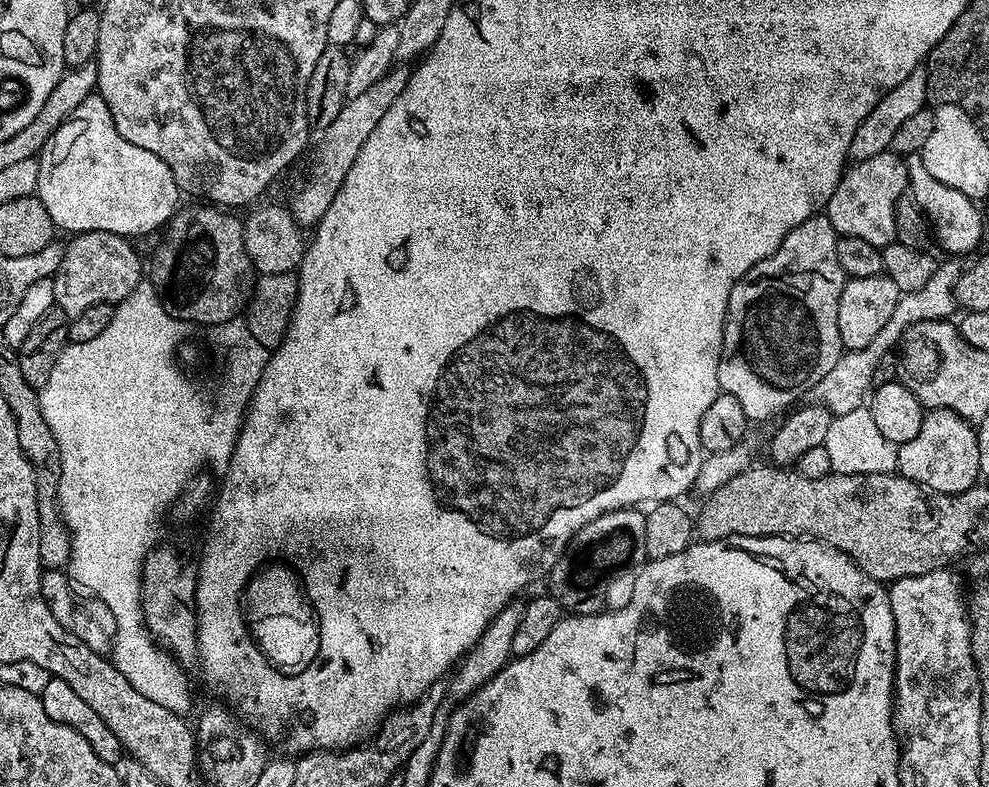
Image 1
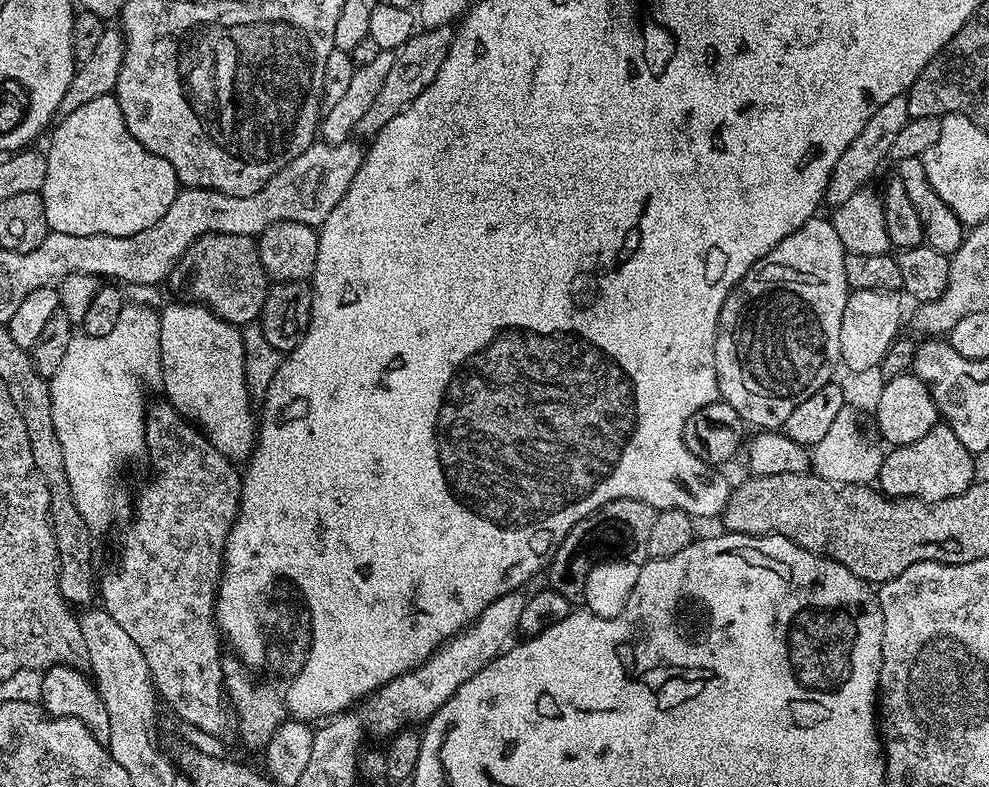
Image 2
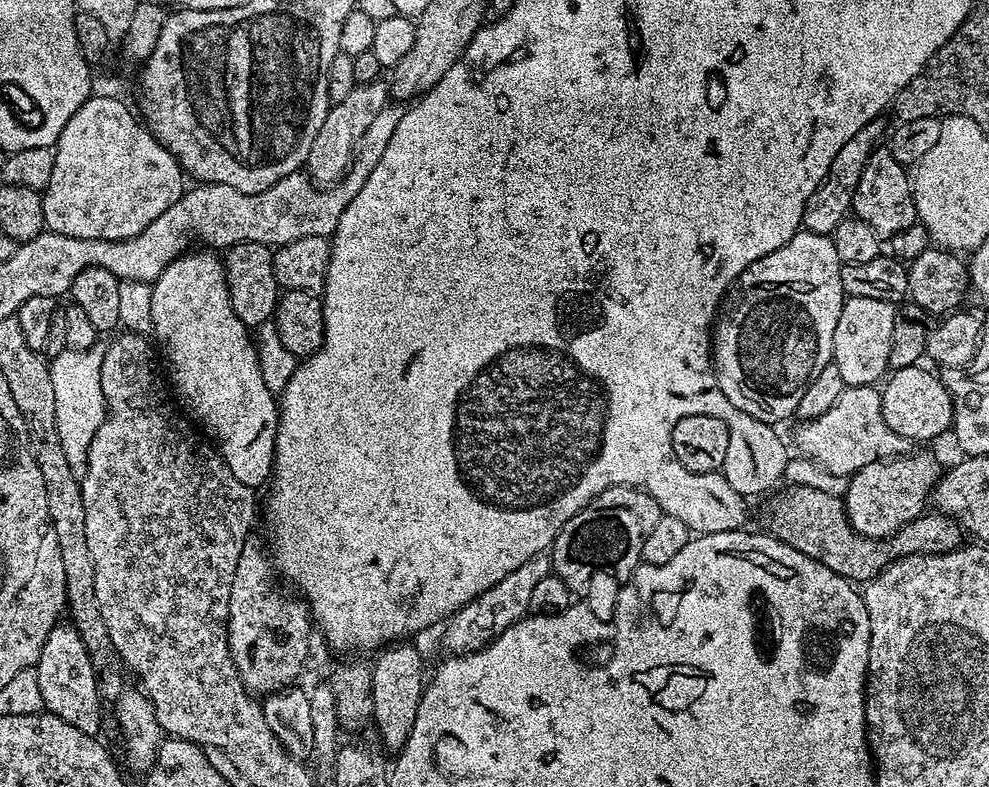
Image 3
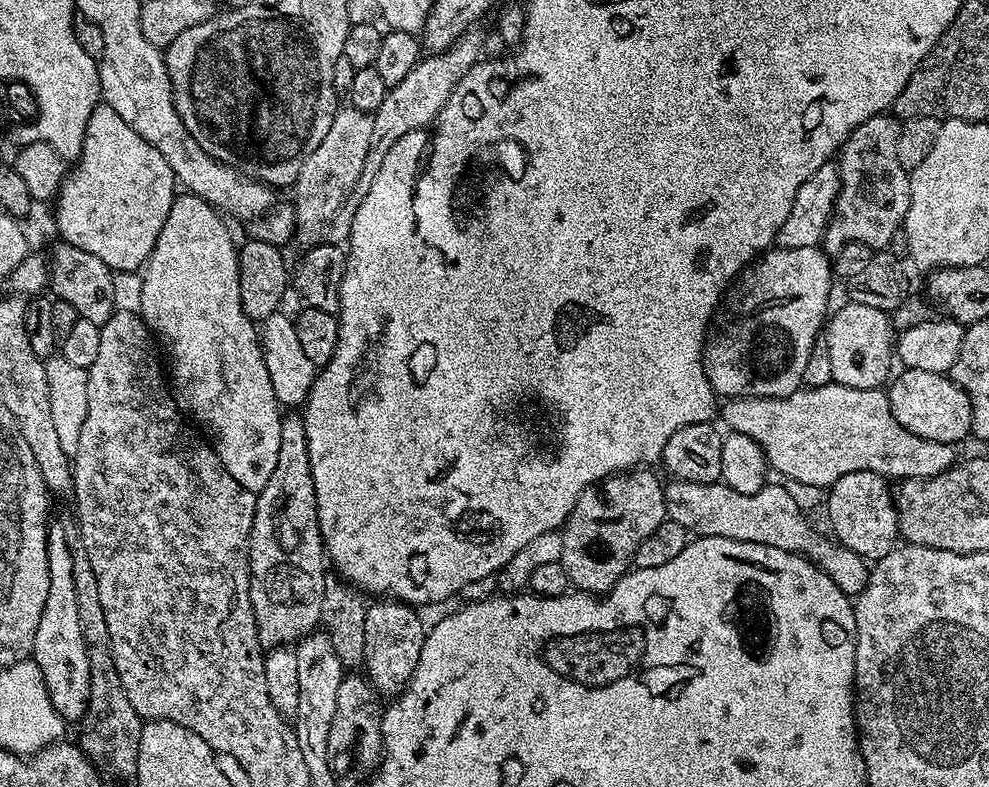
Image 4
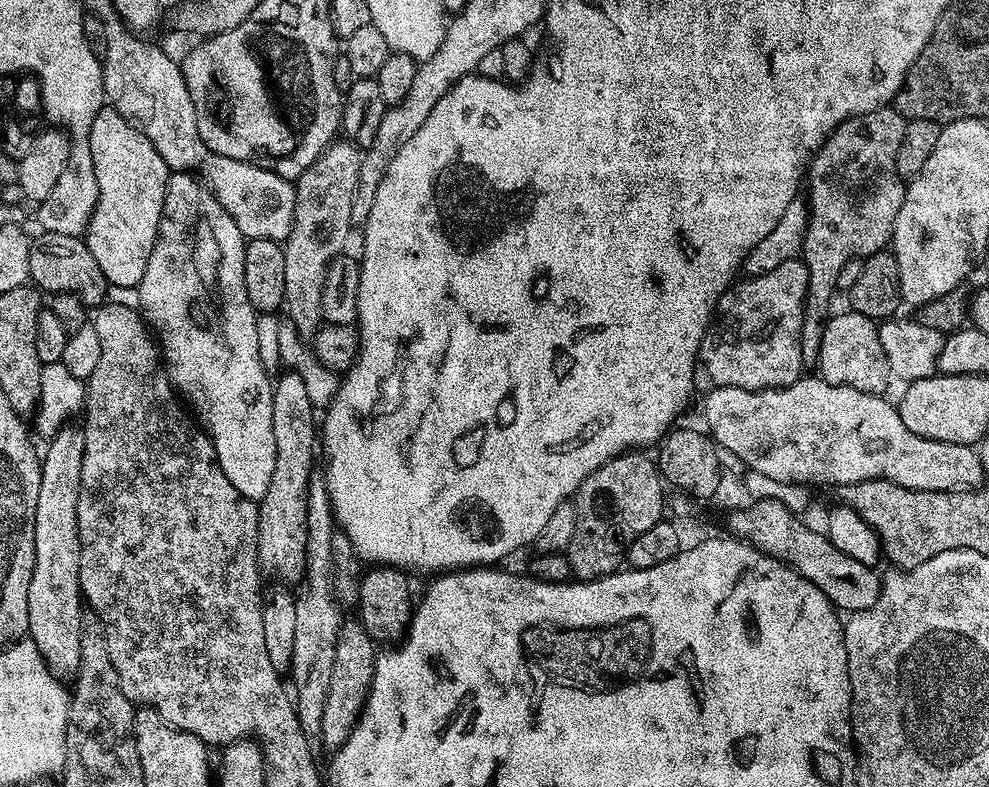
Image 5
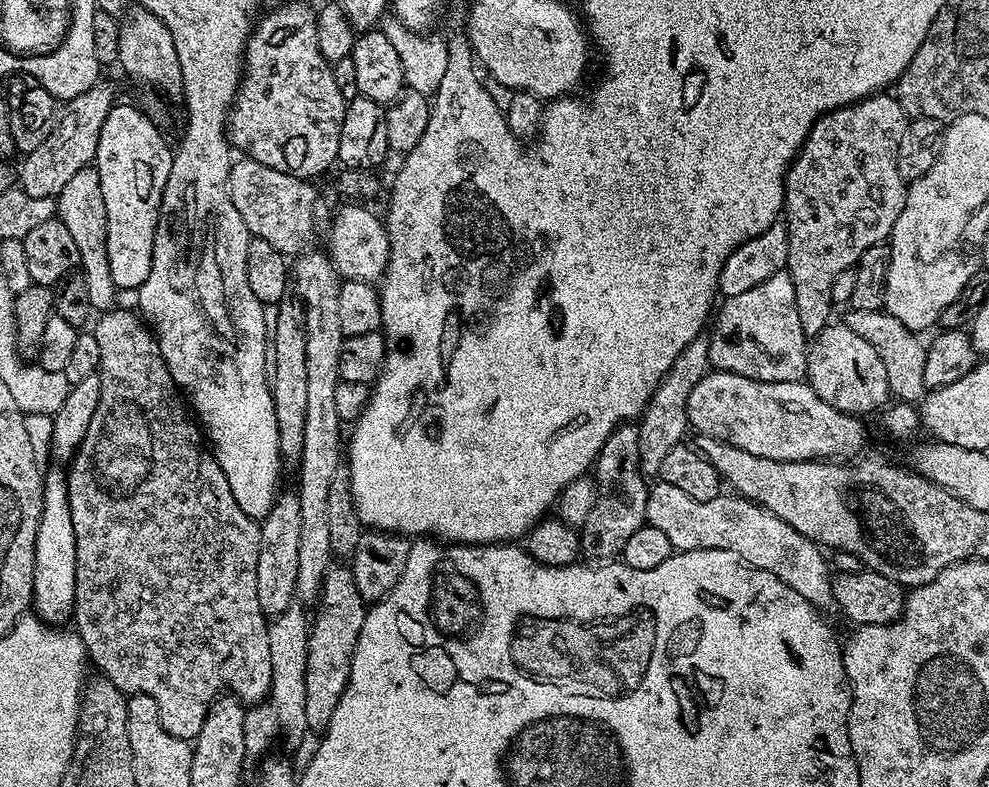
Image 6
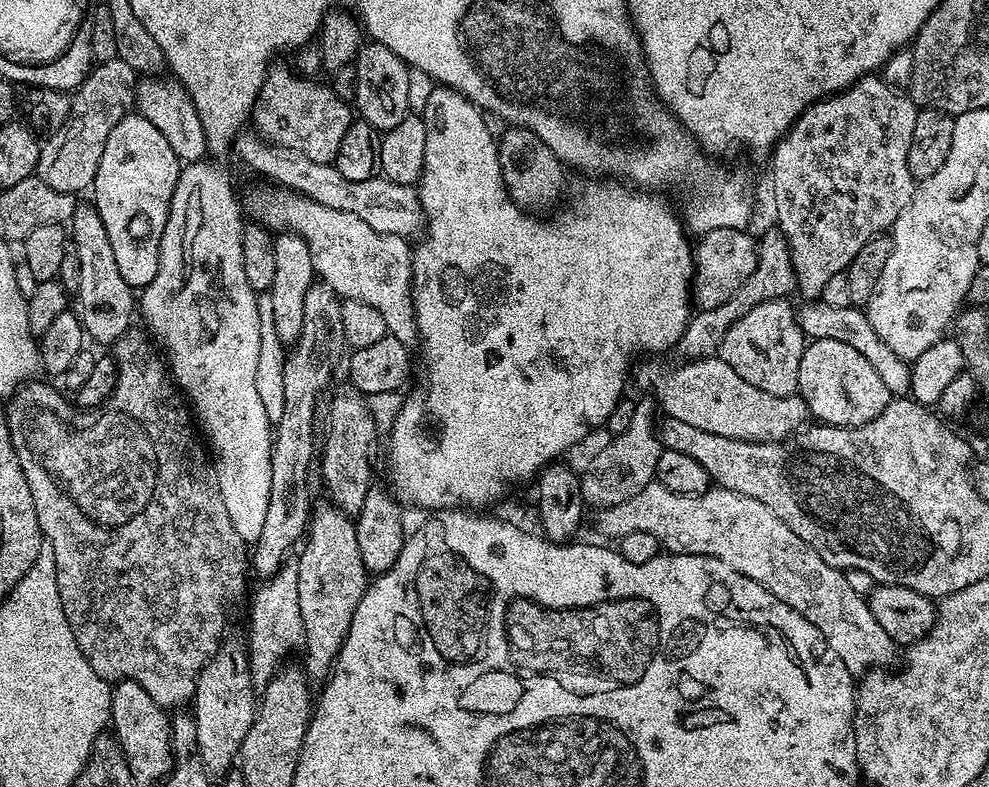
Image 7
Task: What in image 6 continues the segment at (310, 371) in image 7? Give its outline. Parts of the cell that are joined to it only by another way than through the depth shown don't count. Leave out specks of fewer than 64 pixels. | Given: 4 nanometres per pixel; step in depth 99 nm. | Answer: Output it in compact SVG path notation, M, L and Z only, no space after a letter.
M281 491L272 509L266 513L260 524L260 549L258 550L258 606L262 606L265 617L282 614L294 603L298 582L298 530L302 530L302 514L298 510L295 491Z

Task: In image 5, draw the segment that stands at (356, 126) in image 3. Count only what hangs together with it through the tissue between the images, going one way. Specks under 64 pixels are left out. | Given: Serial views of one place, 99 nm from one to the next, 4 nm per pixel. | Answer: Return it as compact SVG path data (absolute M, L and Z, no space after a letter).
M333 142L325 148L323 154L306 169L295 181L296 213L287 240L283 241L286 258L286 294L283 307L288 308L287 319L296 323L296 329L305 338L315 337L324 320L324 283L328 267L333 260L345 251L348 231L352 228L352 211L356 208L356 191L360 188L360 152L355 143L339 144Z

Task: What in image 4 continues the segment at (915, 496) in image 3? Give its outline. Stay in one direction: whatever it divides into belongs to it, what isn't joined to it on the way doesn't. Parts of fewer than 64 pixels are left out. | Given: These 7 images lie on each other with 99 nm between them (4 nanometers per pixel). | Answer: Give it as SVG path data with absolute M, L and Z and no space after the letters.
M855 471L838 478L838 481L829 487L826 494L824 511L826 510L828 514L836 542L843 548L854 550L855 553L870 562L882 559L890 550L897 547L900 536L894 494L888 484L887 477L880 476L874 471Z

